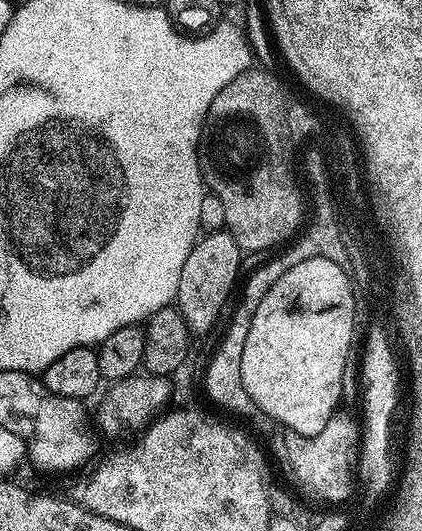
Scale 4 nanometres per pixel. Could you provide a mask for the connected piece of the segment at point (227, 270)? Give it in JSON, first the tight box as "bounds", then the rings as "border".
{"bounds":[175,229,241,335],"border":[[[226,229],[204,233],[189,252],[185,268],[181,268],[181,280],[175,296],[177,309],[183,313],[187,326],[196,335],[205,333],[218,320],[235,281],[236,286],[240,281],[239,257],[241,251],[237,240],[233,240],[233,236]]]}

